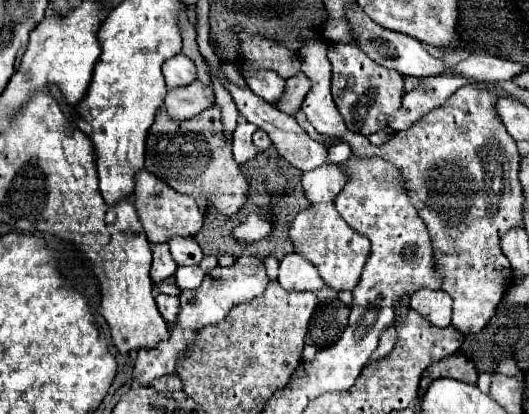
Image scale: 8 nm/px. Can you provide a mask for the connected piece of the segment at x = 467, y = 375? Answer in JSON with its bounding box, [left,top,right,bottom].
[419,354,477,398]

